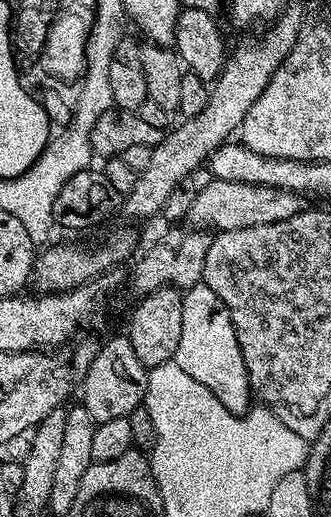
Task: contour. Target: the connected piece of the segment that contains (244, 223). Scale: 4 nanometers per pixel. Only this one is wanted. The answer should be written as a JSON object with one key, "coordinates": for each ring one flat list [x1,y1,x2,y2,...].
{"coordinates":[[212,178,204,187,201,185,197,189,187,221,193,227,203,228,208,232,258,228,258,224,278,224,278,220,290,220,290,216,298,216,305,208,305,195,295,194,286,188]]}

